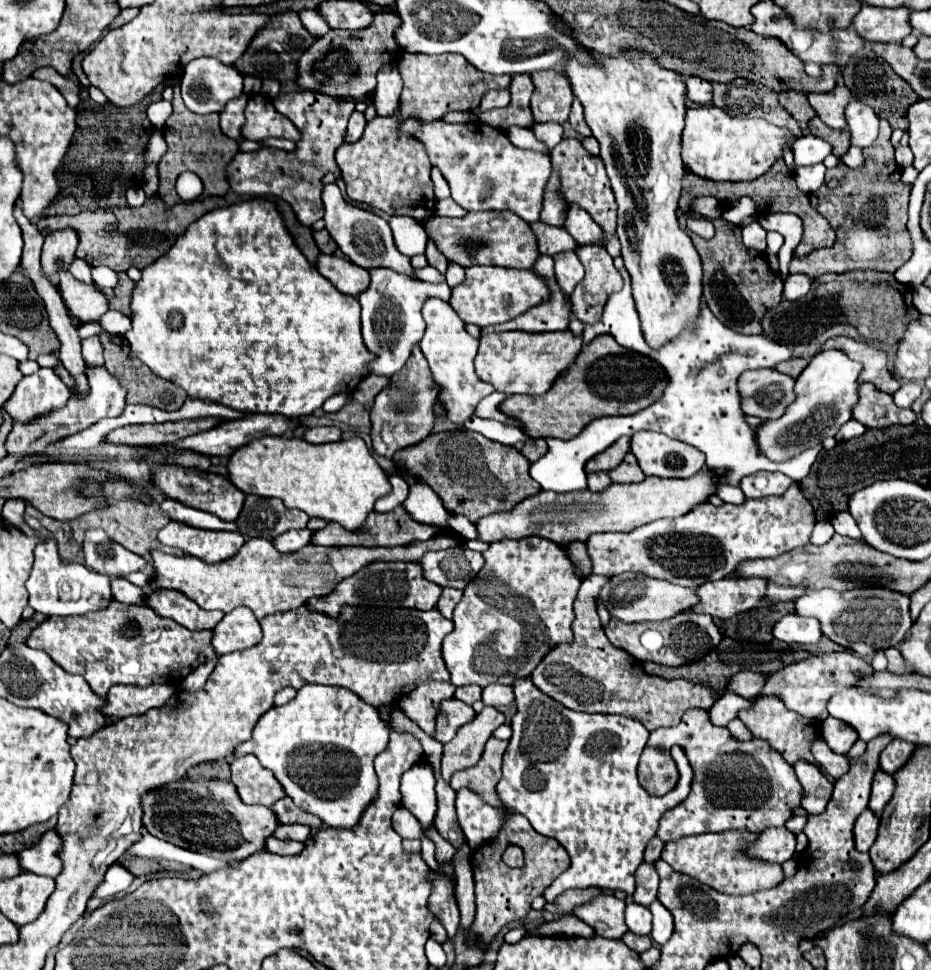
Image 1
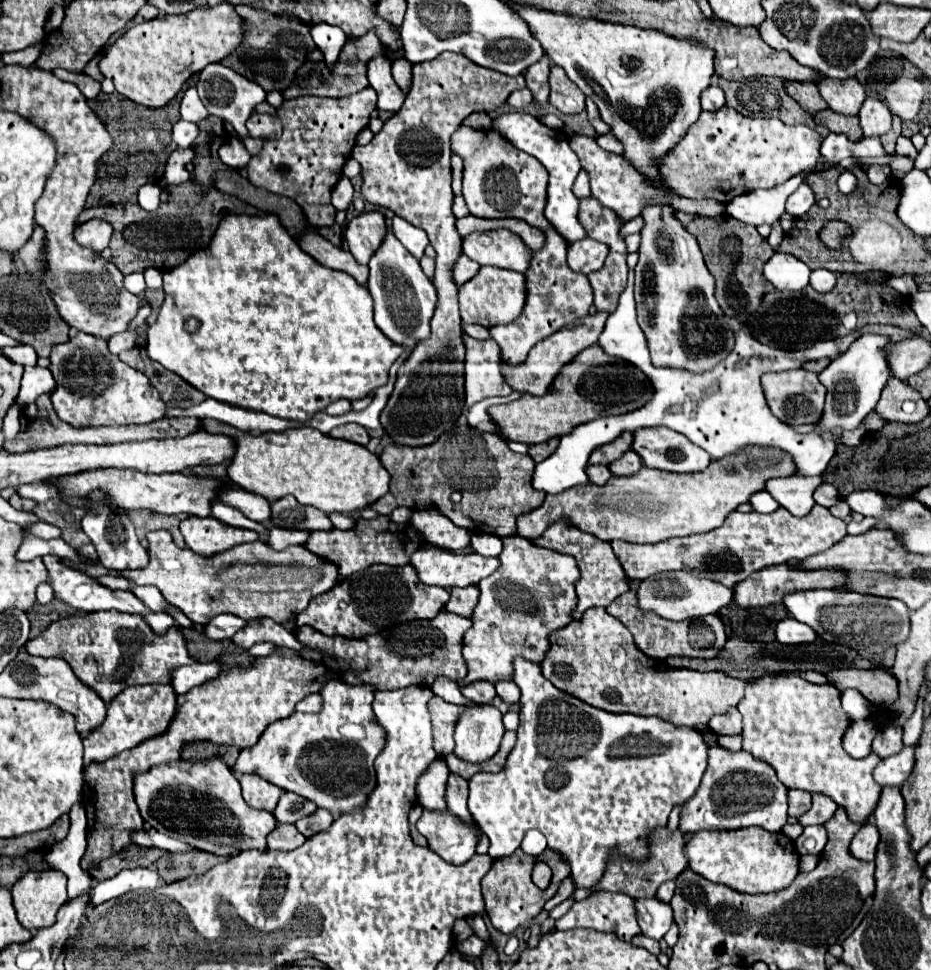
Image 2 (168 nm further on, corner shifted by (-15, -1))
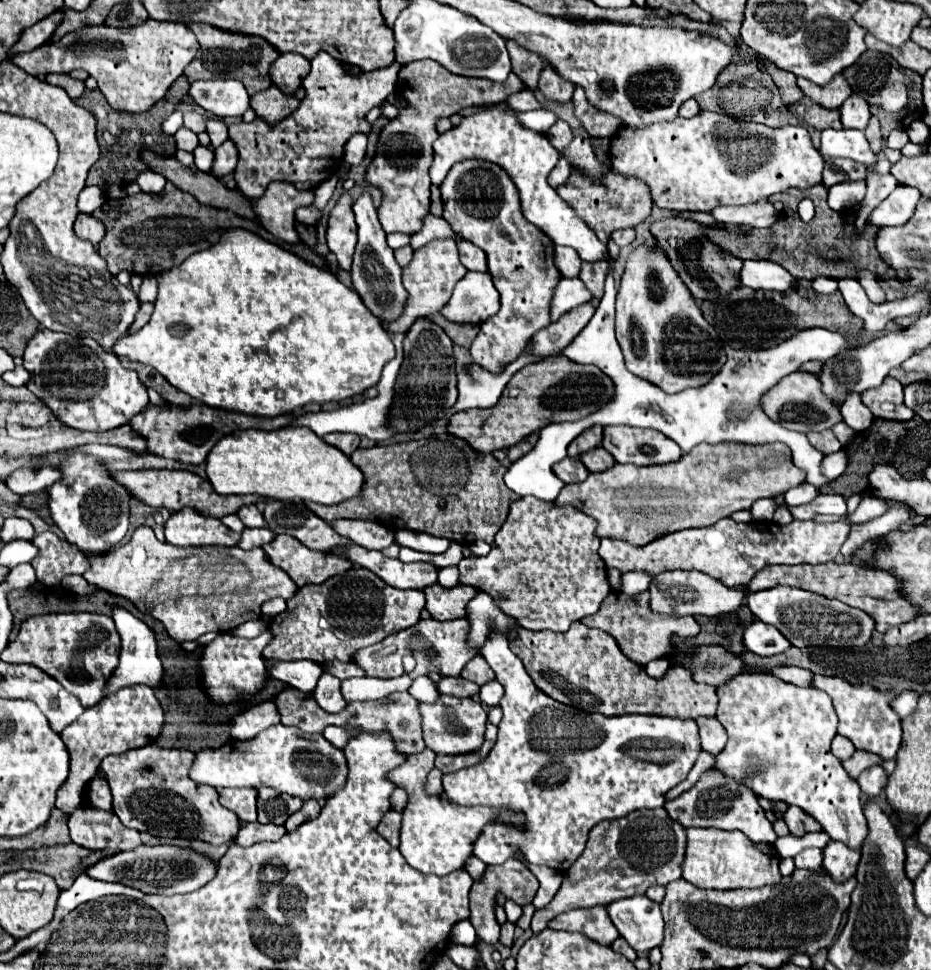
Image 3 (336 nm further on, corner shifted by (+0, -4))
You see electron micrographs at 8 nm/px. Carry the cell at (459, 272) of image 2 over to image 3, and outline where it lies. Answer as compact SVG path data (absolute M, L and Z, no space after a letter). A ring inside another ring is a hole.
M433 240L427 246L413 252L413 260L403 268L403 286L407 290L407 302L401 318L389 324L391 332L407 332L417 318L431 316L439 312L451 298L453 286L467 274L467 268L459 262L457 240Z

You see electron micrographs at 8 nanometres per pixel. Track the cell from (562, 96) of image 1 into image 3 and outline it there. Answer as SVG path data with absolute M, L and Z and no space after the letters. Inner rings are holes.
M545 66L541 72L541 78L539 78L539 90L547 98L553 98L557 102L569 102L575 86L569 80L561 78L551 66Z

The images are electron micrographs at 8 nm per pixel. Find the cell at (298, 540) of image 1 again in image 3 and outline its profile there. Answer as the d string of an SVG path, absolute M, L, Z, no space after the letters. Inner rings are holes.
M245 528L239 540L239 548L243 550L251 550L255 546L265 546L273 540L273 534L269 528Z

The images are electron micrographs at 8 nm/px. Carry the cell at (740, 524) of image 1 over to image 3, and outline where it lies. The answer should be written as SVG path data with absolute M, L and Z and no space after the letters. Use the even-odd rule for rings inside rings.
M723 518L709 528L689 528L679 532L663 534L645 546L633 546L617 538L601 538L599 556L609 568L621 572L645 570L649 574L661 574L665 570L699 570L727 586L745 588L753 576L765 566L773 564L821 564L835 560L843 543L850 533L845 522L817 523L812 520L801 522L793 520L791 524L777 522L747 522L737 524L731 518Z

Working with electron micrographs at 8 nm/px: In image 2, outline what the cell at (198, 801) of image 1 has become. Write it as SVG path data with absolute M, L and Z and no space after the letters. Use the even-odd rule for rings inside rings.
M180 759L176 763L156 765L148 773L134 777L134 795L136 795L136 803L138 803L142 819L152 829L156 829L172 839L184 841L184 843L192 845L194 849L208 851L214 855L232 857L232 855L238 855L240 851L248 851L248 849L264 851L268 833L272 833L278 825L276 817L270 811L256 811L256 809L248 807L248 803L242 799L240 781L234 777L232 769L226 763L222 763L220 759L198 761L198 763Z

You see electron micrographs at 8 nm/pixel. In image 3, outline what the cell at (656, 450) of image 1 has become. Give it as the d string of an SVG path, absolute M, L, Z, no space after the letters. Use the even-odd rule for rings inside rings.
M605 426L601 446L619 464L667 464L681 458L681 448L657 430L633 426Z

